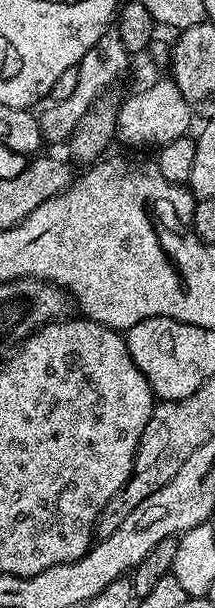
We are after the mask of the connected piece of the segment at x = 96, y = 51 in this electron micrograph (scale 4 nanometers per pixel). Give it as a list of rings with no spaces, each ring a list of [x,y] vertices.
[[[117,32],[104,33],[75,67],[79,75],[79,83],[75,83],[75,92],[68,99],[59,99],[44,106],[45,114],[40,114],[39,117],[42,138],[53,145],[59,144],[60,141],[61,144],[68,142],[75,127],[79,127],[83,115],[87,115],[87,111],[98,104],[104,98],[101,96],[128,71],[129,61],[131,61],[131,54],[123,47],[123,39],[119,39]]]

